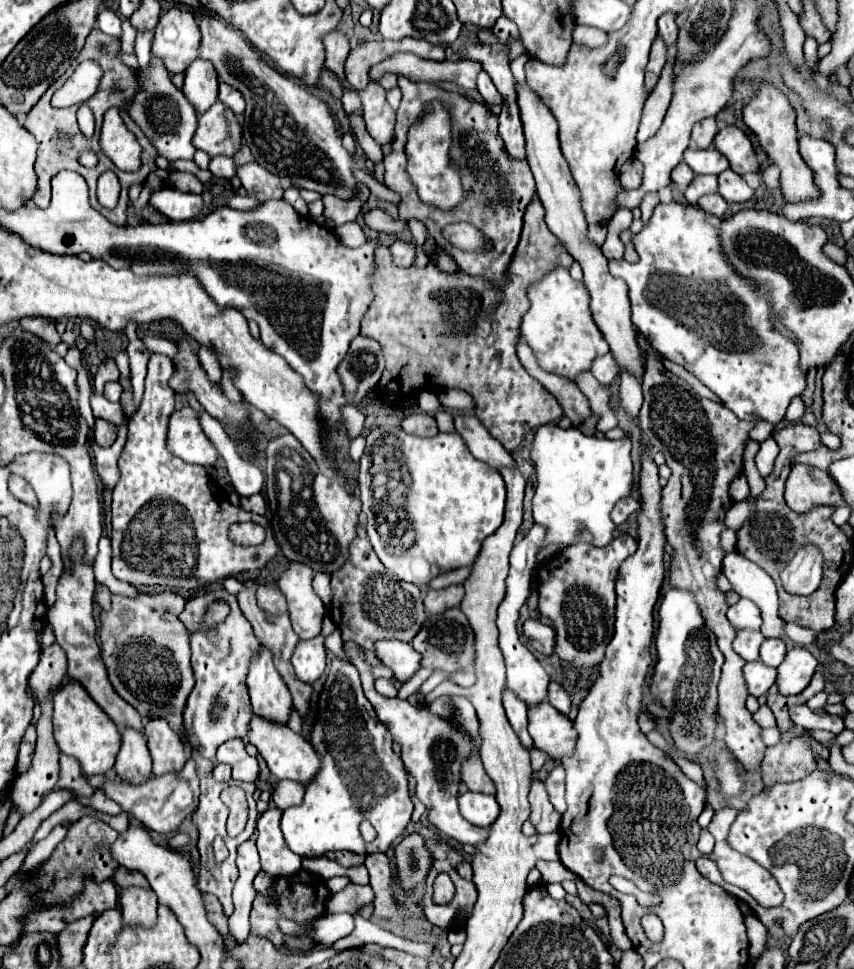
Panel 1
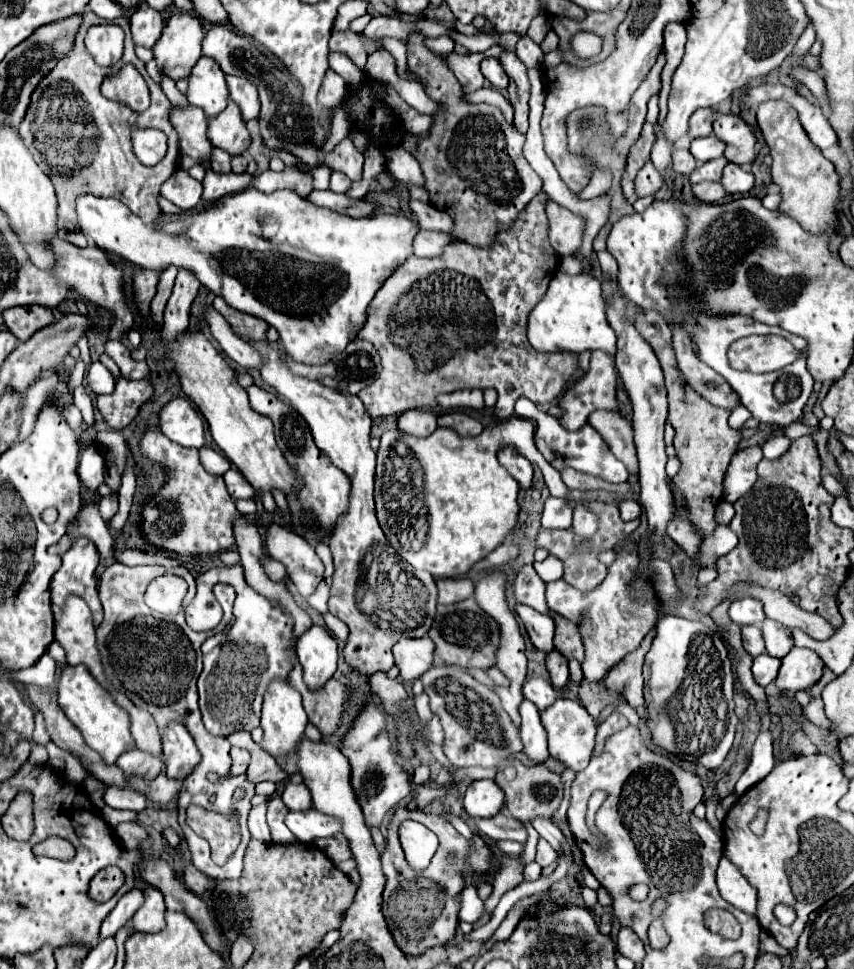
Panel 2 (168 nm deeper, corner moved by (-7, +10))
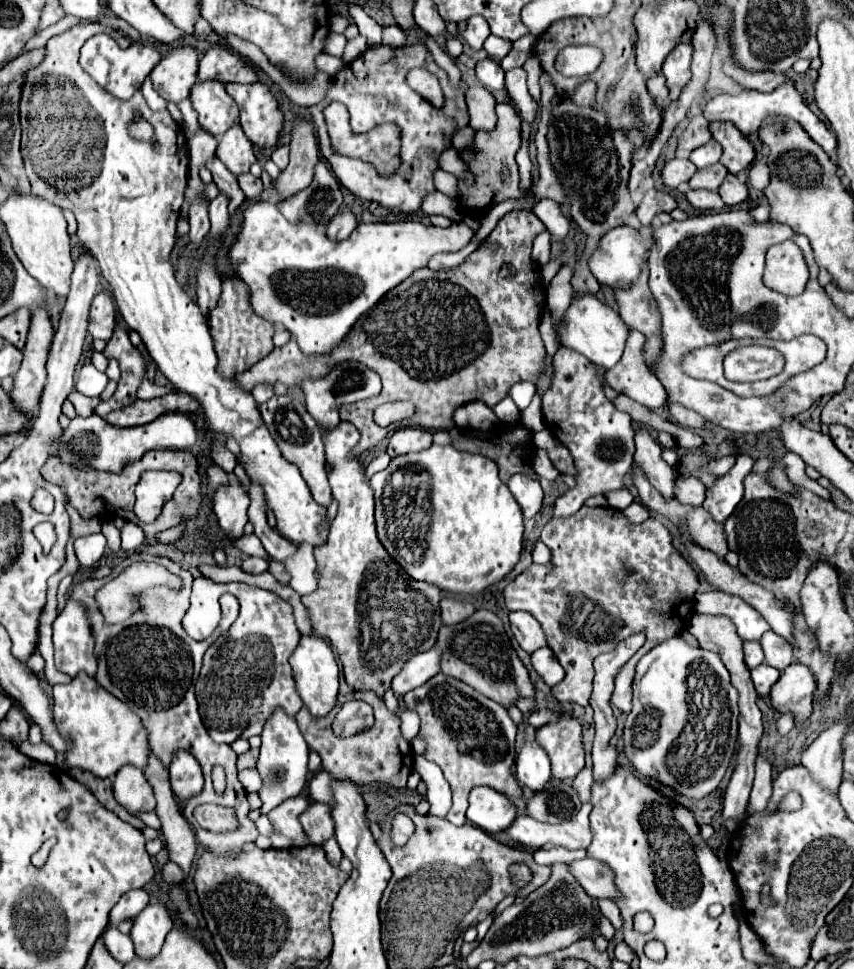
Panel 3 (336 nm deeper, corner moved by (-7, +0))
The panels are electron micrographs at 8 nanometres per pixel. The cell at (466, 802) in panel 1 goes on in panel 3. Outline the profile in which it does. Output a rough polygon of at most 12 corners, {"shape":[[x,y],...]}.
{"shape":[[475,787],[467,821],[487,833],[513,823],[517,807],[499,791]]}

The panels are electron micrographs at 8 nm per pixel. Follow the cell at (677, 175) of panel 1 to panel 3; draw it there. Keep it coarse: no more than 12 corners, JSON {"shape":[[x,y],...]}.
{"shape":[[671,159],[661,171],[667,187],[683,187],[697,167],[689,159]]}

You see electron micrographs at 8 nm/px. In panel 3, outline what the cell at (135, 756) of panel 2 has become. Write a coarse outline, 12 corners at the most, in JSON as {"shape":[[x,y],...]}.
{"shape":[[133,765],[119,769],[115,799],[129,813],[155,809],[153,789]]}

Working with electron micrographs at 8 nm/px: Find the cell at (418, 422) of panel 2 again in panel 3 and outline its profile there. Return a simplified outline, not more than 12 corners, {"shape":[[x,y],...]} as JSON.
{"shape":[[405,427],[393,433],[389,457],[423,451],[431,431]]}

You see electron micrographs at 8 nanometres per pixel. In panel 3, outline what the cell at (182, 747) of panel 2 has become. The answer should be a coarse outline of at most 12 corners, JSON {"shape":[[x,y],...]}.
{"shape":[[175,753],[171,789],[181,801],[201,793],[201,765],[191,753]]}

